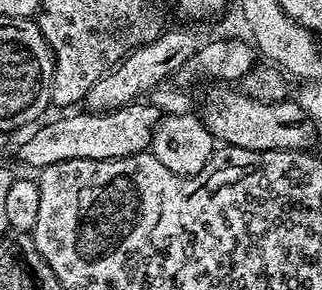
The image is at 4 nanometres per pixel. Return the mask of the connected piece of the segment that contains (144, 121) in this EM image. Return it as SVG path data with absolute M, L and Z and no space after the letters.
M133 103L121 109L111 109L109 113L76 112L69 112L69 117L60 117L49 125L36 127L41 129L33 128L33 133L21 143L20 157L33 171L70 159L109 161L143 153L151 146L152 130L159 125L162 116L157 107L147 103Z

